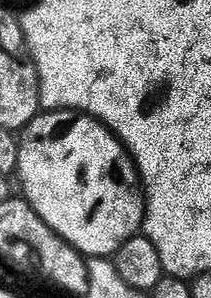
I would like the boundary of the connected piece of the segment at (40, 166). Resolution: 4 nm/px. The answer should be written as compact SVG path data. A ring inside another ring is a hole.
M48 110L41 112L24 127L19 135L20 140L20 168L18 171L18 179L24 185L22 191L23 197L38 212L40 219L48 225L51 230L58 236L62 236L70 243L71 246L79 250L81 254L89 259L94 257L111 259L126 243L132 238L137 237L141 233L144 224L144 200L145 193L138 185L138 171L124 147L124 143L100 121L99 118L92 117L87 112L77 112L75 110Z

